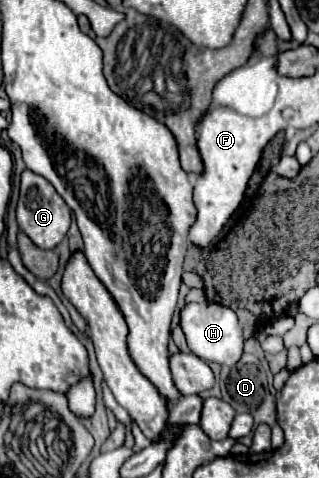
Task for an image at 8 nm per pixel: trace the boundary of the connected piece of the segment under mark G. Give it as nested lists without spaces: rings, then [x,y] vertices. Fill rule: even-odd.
[[[28,168],[22,172],[20,200],[18,200],[16,216],[18,216],[20,230],[26,232],[38,248],[56,248],[60,244],[60,240],[66,236],[70,222],[72,222],[72,212],[70,212],[68,204],[64,202],[64,198],[56,192],[56,188],[46,178],[42,178],[40,174],[34,174]]]

